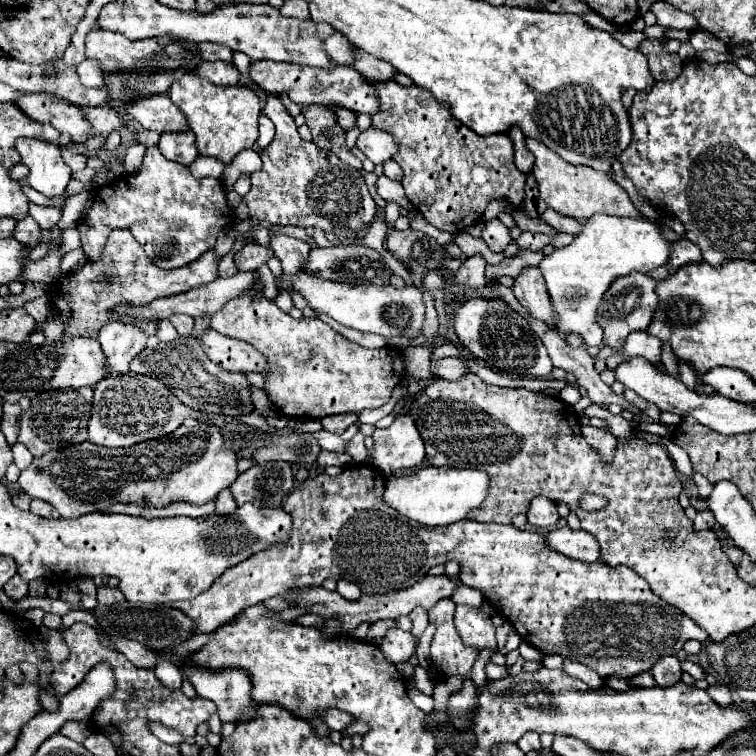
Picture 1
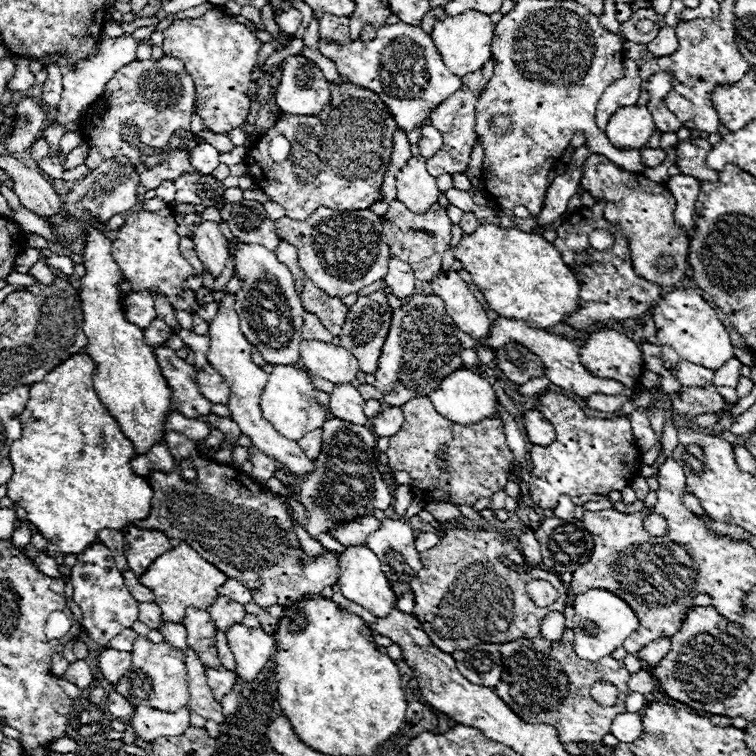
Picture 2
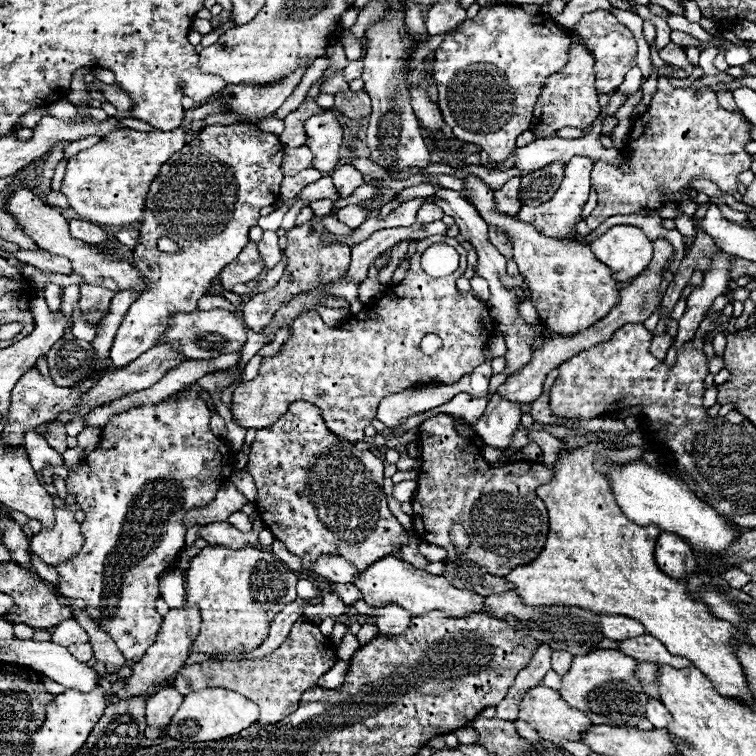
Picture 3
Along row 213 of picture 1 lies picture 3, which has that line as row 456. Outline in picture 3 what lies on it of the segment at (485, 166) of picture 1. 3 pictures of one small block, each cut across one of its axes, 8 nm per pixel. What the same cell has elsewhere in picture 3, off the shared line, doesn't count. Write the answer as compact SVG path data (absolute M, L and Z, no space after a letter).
M450 414L432 416L420 424L418 448L422 466L418 490L412 498L412 524L420 542L446 548L448 560L452 560L458 552L450 544L448 530L454 522L460 522L470 536L470 546L462 554L464 560L486 566L494 576L506 576L514 566L528 564L540 554L548 536L548 514L544 502L536 496L536 488L552 480L552 470L524 460L506 462L500 468L488 464L472 440L454 430Z

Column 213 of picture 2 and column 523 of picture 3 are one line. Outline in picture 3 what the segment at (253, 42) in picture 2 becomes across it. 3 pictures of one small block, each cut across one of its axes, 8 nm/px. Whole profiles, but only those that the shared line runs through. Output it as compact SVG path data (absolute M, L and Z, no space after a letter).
M484 6L476 18L462 22L456 32L446 34L442 44L436 48L432 80L438 86L438 106L444 122L460 142L474 142L482 146L492 164L500 164L512 154L512 148L516 148L516 138L530 128L532 110L544 80L568 62L568 44L572 42L568 32L556 28L554 20L552 28L548 26L550 22L546 14L530 16L520 6Z

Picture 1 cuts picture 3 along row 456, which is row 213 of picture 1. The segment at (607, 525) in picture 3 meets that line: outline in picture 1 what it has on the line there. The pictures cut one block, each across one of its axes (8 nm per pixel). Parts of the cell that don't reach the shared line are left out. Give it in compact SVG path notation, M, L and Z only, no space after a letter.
M528 138L528 150L536 156L534 162L534 178L540 188L542 200L548 204L548 208L556 210L562 216L570 216L576 220L588 220L590 216L602 212L610 216L642 216L630 202L624 188L620 188L608 174L600 174L596 170L588 170L588 166L574 166L564 162L556 152L548 150L542 142Z

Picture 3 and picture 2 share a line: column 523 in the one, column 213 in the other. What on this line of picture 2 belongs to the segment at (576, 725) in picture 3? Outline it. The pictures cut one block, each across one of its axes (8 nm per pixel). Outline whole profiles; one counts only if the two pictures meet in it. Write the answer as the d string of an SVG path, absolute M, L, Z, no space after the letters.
M190 646L184 654L184 662L186 662L186 670L188 670L188 678L186 678L188 692L190 692L188 706L194 712L198 712L200 716L222 724L226 720L224 714L222 714L222 706L214 700L214 694L206 684L206 670L204 670L200 658L196 656L196 652Z

